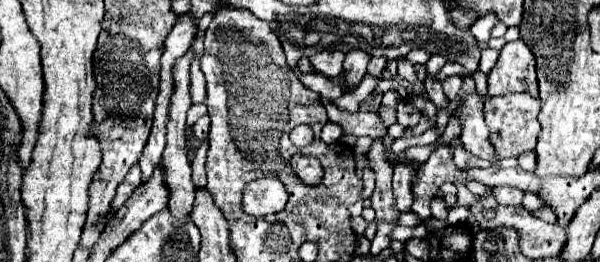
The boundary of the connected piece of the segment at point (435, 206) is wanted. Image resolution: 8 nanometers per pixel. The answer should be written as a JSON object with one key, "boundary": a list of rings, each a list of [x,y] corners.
{"boundary":[[[436,197],[430,201],[430,211],[432,211],[432,217],[436,217],[436,219],[440,219],[440,221],[444,221],[446,215],[448,215],[446,203],[444,203],[442,199],[436,199]]]}

